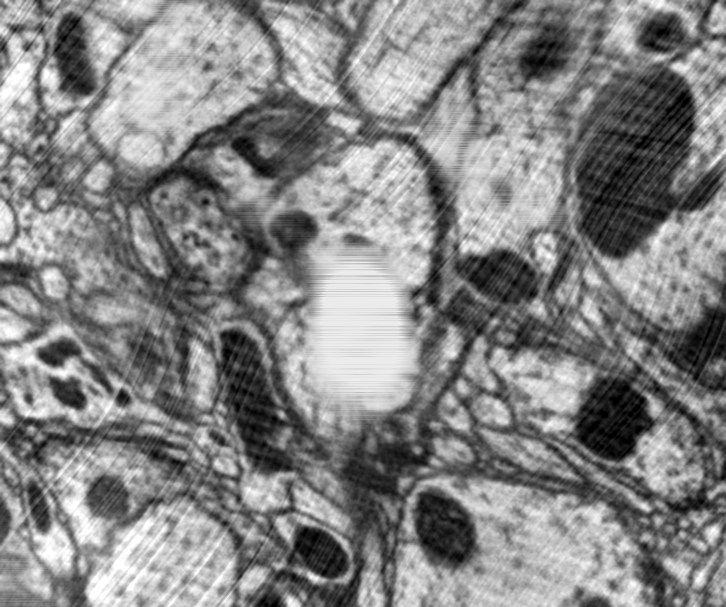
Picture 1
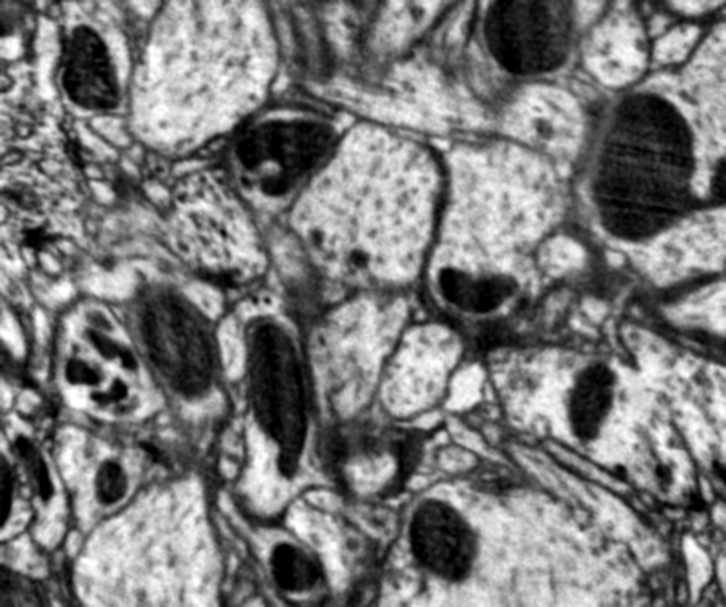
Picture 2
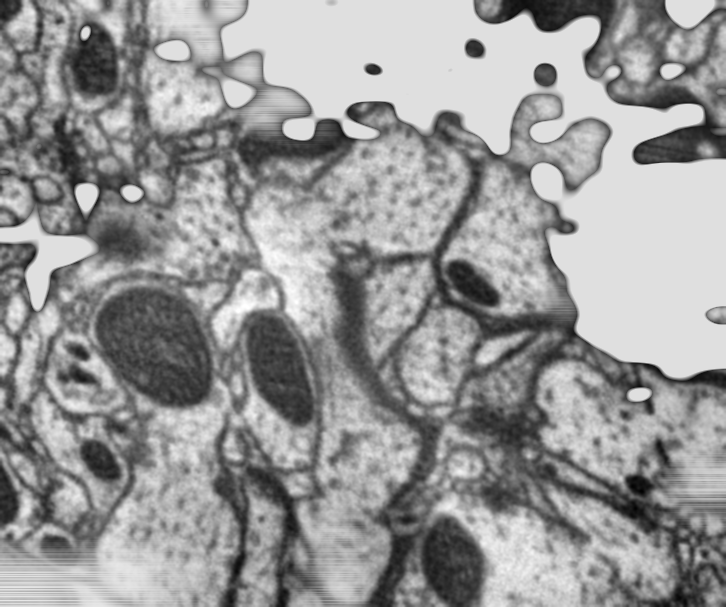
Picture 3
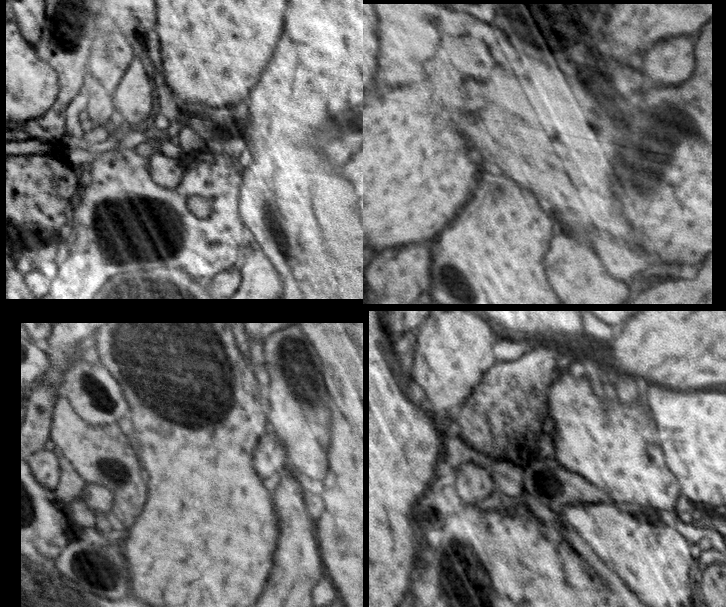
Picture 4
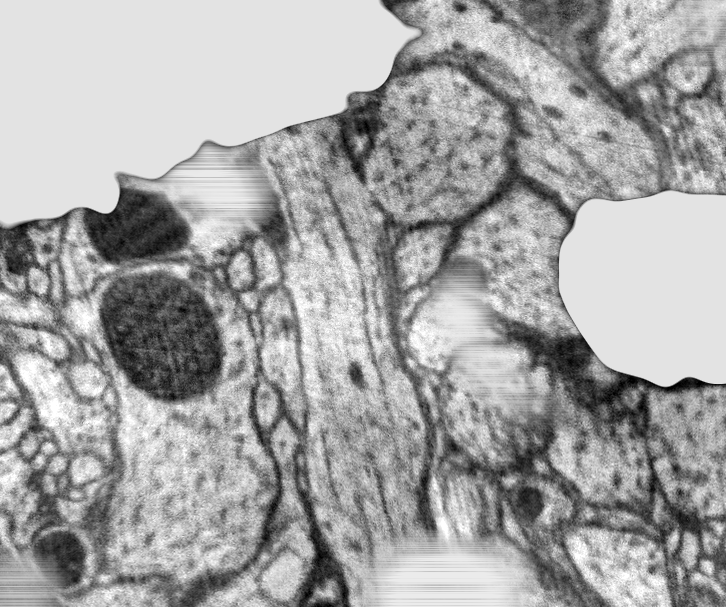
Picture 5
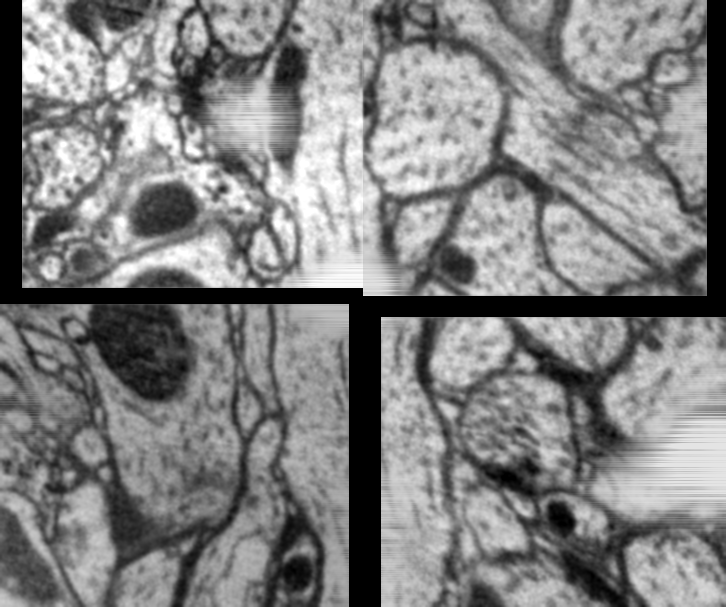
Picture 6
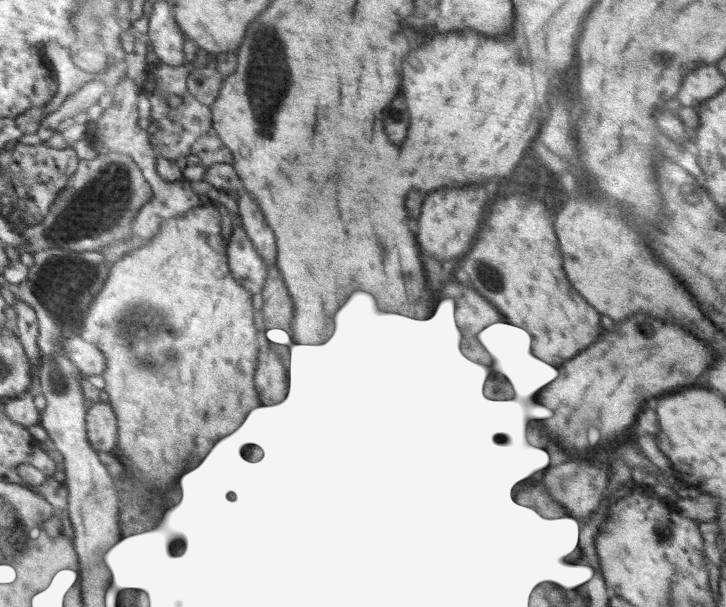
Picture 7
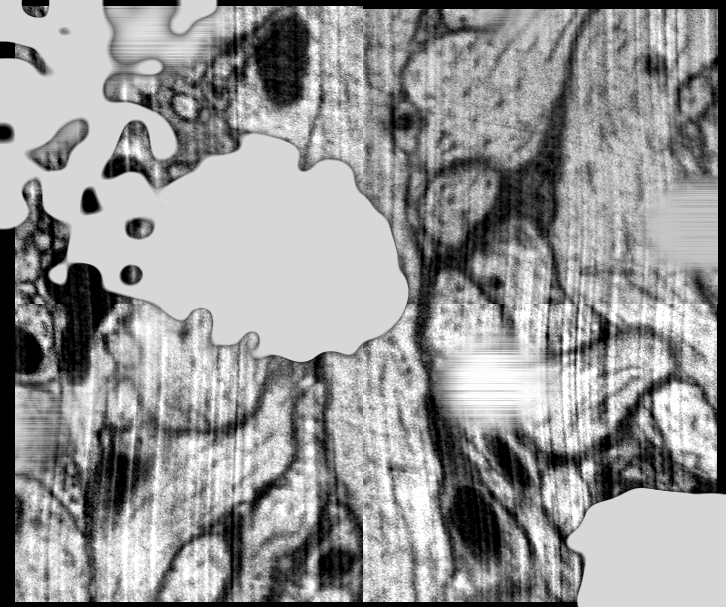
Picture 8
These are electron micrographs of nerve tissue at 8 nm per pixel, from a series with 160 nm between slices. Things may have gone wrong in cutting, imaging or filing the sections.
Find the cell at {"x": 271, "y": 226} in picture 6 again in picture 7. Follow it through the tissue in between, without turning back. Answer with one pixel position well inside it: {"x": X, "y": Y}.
{"x": 252, "y": 220}

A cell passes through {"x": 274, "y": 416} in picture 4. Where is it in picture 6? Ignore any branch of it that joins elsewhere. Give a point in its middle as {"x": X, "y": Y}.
{"x": 258, "y": 329}

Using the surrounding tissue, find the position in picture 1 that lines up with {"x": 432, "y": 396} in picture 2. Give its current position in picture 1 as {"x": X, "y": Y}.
{"x": 431, "y": 388}

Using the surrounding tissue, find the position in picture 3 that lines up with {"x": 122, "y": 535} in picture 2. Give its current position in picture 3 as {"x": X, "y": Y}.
{"x": 131, "y": 529}

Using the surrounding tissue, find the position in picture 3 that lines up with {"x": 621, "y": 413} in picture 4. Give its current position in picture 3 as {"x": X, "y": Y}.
{"x": 616, "y": 406}

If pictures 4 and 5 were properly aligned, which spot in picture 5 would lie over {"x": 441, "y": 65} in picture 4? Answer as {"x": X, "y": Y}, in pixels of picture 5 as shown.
{"x": 450, "y": 62}

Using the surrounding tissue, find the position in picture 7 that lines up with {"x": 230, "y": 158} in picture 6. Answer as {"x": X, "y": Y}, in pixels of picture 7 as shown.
{"x": 201, "y": 179}

